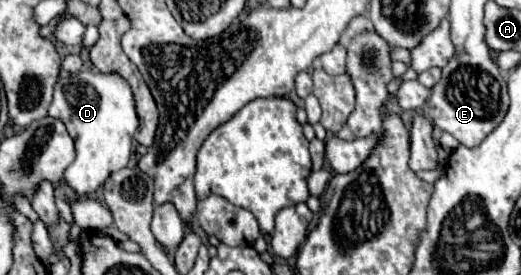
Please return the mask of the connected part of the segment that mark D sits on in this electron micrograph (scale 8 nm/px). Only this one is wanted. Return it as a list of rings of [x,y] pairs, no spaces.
[[[95,69],[75,75],[63,73],[55,83],[49,115],[61,119],[75,139],[77,157],[67,167],[65,181],[77,195],[93,195],[113,171],[127,167],[139,117],[131,85],[119,73],[101,73]]]

